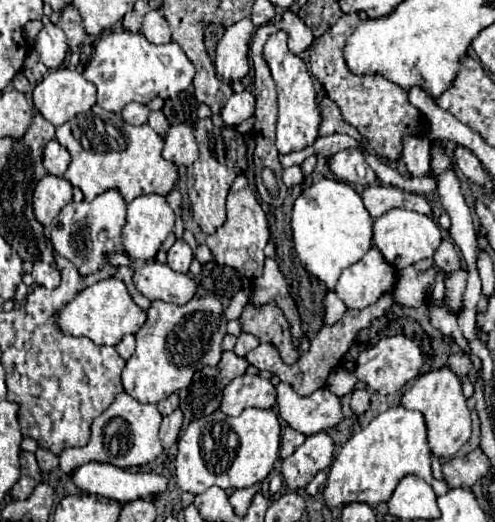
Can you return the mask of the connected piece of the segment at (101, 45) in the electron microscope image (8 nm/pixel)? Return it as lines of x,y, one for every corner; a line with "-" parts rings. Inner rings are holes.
118,30
102,36
94,44
94,56
86,64
84,78
98,88
98,106
108,112
120,112
126,104
148,104
156,96
172,98
184,92
194,78
194,66
186,58
184,50
176,44
150,44
142,32

